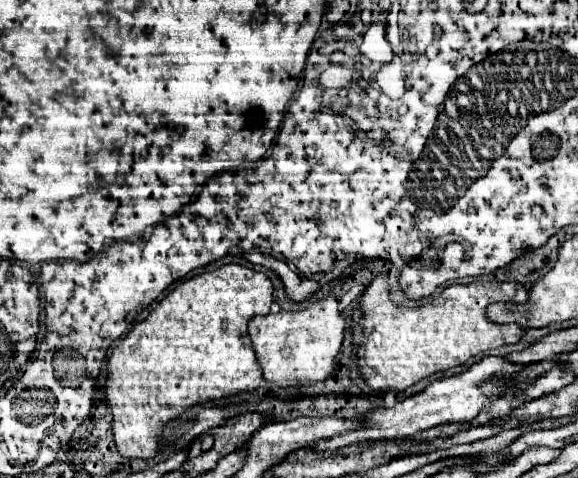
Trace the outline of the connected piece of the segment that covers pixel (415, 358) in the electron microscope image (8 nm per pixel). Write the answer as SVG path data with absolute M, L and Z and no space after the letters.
M387 275L375 277L361 295L359 303L365 317L363 341L357 351L357 367L361 379L373 391L405 391L417 381L463 365L469 361L469 357L485 353L487 349L517 343L523 335L519 325L497 325L485 319L487 305L499 301L525 303L527 291L515 281L473 281L467 285L451 285L421 307L397 307L389 299Z

